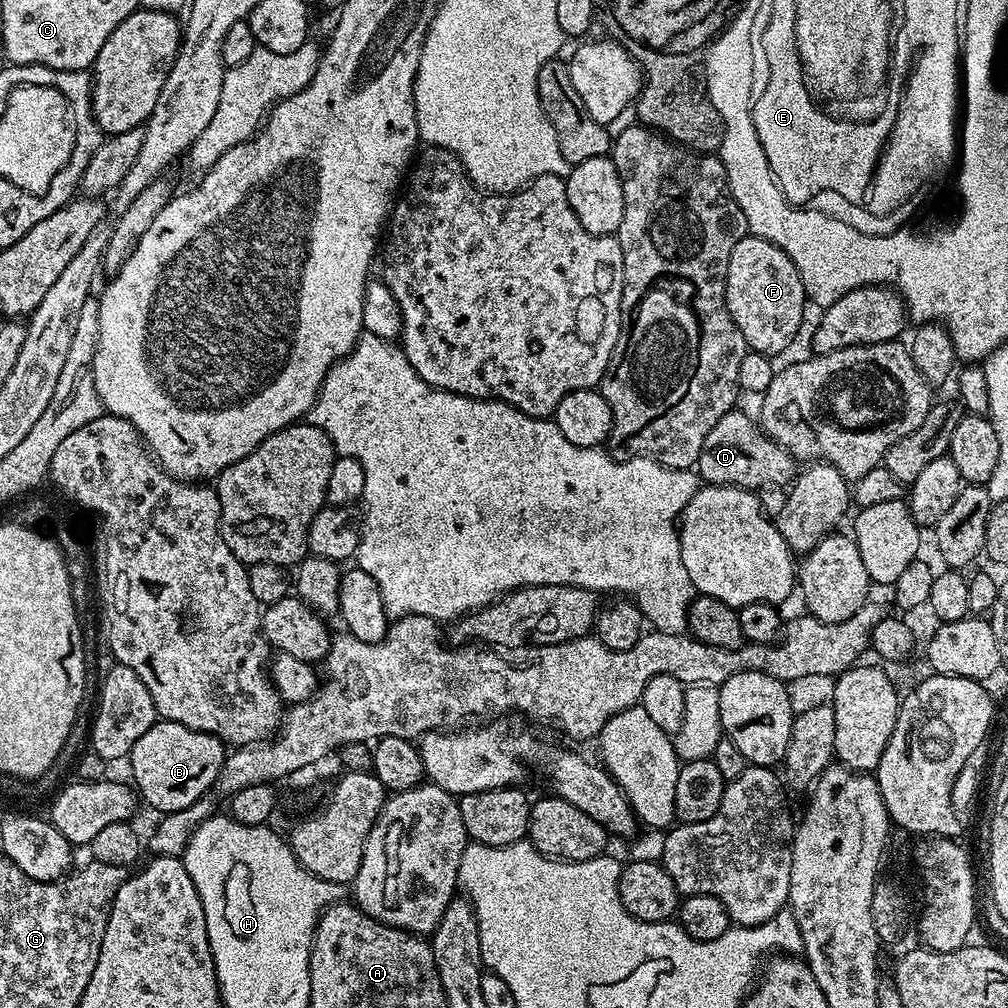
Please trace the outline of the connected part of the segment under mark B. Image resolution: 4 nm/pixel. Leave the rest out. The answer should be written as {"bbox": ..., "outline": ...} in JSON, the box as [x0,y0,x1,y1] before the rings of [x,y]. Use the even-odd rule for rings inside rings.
{"bbox":[130,718,226,813],"outline":[[[160,718],[154,726],[150,726],[150,730],[146,730],[146,734],[142,734],[142,738],[138,738],[138,742],[134,742],[130,753],[131,783],[139,799],[157,808],[157,813],[186,810],[186,806],[213,791],[225,755],[226,745],[217,736],[190,730],[178,722]]]}

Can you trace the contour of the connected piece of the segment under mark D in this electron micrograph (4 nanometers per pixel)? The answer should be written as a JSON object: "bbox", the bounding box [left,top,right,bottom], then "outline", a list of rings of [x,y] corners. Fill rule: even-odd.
{"bbox":[694,411,798,490],"outline":[[[740,411],[722,414],[722,418],[718,418],[718,426],[706,434],[706,442],[702,442],[702,454],[698,454],[694,465],[699,479],[705,485],[733,484],[736,488],[749,490],[759,490],[771,484],[791,485],[798,475],[798,461],[787,448],[775,444],[753,417],[751,420]]]}

